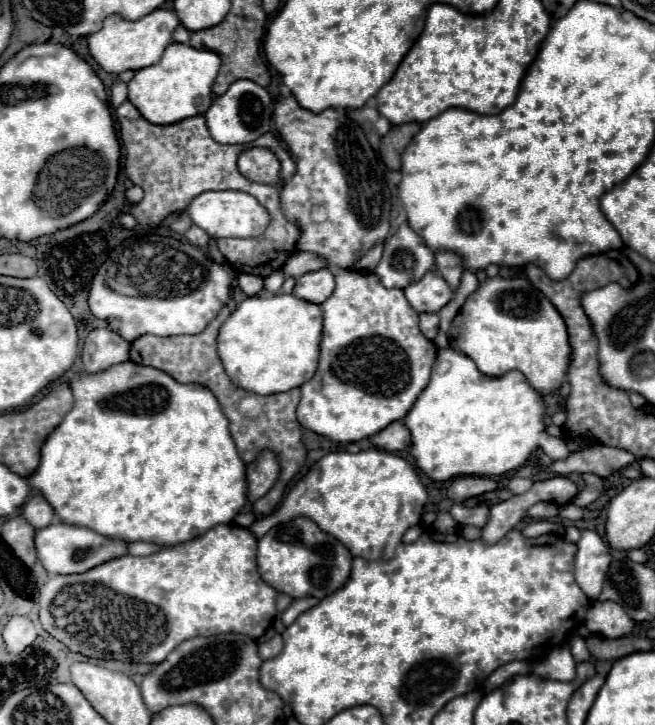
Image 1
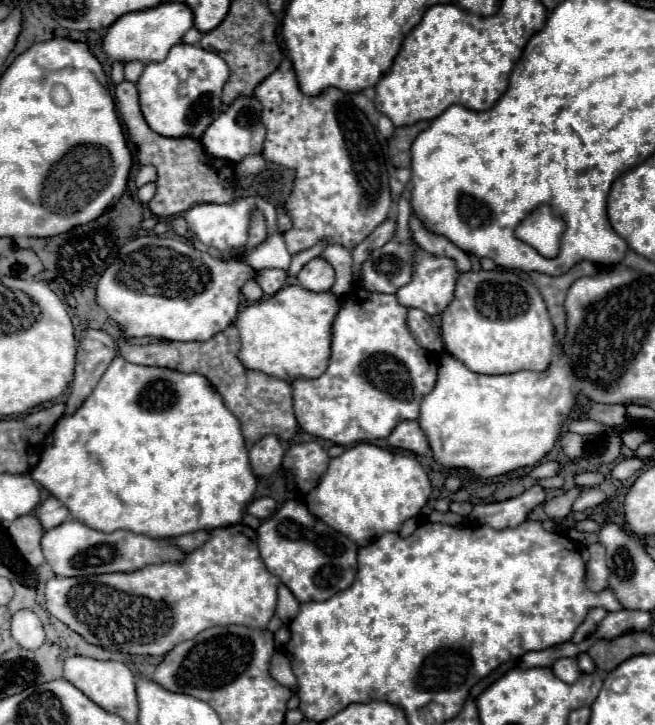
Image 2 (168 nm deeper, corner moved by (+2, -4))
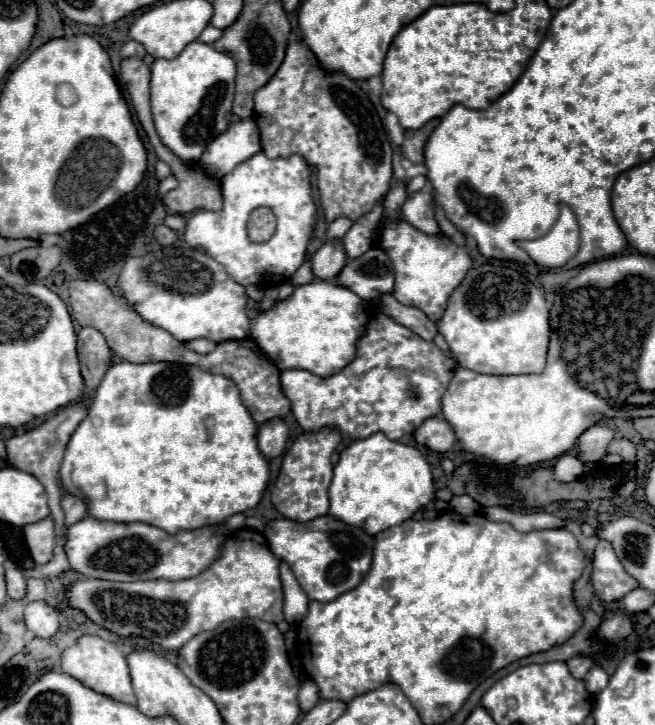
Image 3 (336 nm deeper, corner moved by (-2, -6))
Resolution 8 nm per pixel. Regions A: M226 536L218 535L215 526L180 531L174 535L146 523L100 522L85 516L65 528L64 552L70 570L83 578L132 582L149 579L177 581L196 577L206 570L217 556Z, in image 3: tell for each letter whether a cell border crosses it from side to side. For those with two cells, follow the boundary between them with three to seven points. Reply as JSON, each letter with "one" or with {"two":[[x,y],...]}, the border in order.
{"A":"one"}

